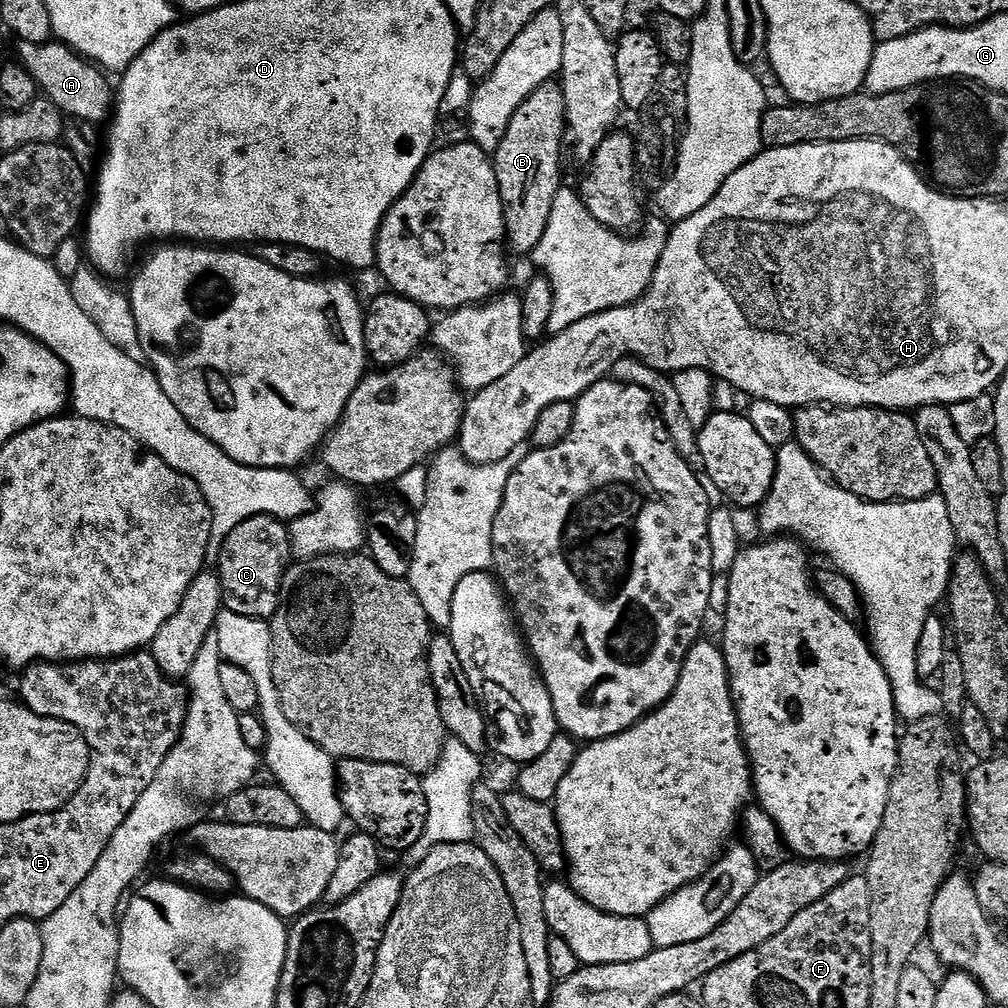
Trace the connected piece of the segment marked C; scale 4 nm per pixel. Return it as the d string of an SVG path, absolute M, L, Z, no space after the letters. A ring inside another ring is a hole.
M273 516L246 518L224 540L218 557L218 575L222 582L223 607L246 618L271 621L280 605L280 587L293 563L288 524Z

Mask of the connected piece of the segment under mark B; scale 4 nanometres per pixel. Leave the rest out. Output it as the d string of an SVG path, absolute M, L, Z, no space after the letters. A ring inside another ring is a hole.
M559 83L543 84L510 118L506 138L494 153L498 190L504 211L506 244L516 252L531 254L546 234L546 222L550 222L550 210L554 207L554 194L562 186L560 159L566 148L566 106Z

